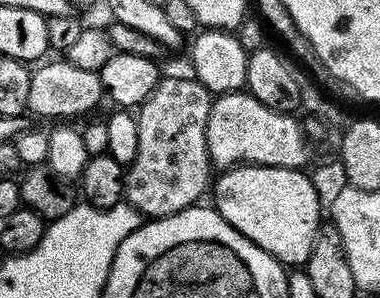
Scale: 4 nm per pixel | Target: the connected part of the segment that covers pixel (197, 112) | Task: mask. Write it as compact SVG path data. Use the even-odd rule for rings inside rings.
M171 75L160 78L159 84L149 93L149 97L137 108L137 153L135 160L126 168L123 177L123 197L132 212L139 211L148 220L164 219L173 213L181 213L186 207L194 207L200 202L203 194L208 194L212 182L213 164L207 148L207 122L209 109L213 102L210 91L201 85L198 79L178 79Z

